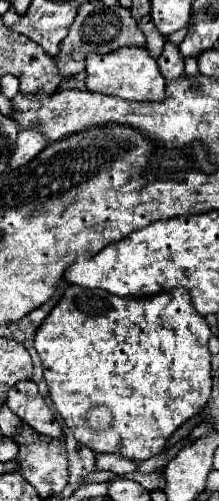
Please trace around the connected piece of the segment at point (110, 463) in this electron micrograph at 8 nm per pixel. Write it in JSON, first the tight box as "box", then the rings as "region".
{"box":[95,454,139,476],"region":[[[97,454],[95,466],[97,466],[97,470],[109,470],[117,476],[125,476],[125,474],[137,470],[139,462],[133,462],[121,454]]]}

